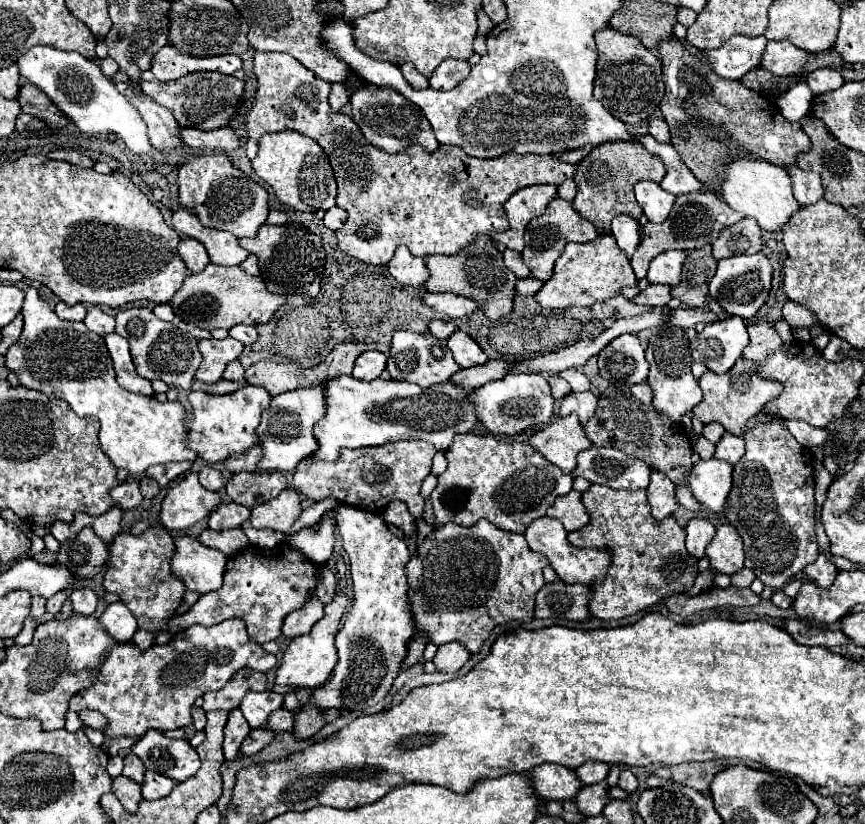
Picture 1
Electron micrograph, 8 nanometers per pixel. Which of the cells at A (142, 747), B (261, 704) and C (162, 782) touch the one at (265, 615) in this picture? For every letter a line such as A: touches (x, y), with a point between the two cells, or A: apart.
A: apart
B: apart
C: apart

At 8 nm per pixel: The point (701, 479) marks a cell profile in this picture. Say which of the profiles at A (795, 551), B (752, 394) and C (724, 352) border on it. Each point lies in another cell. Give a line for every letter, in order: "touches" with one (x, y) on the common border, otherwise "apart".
A: touches (729, 490)
B: apart
C: apart

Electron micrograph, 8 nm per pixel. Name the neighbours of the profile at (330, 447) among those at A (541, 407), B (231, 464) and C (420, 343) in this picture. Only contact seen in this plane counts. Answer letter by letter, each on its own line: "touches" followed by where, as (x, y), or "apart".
A: touches (473, 405)
B: apart
C: touches (419, 385)

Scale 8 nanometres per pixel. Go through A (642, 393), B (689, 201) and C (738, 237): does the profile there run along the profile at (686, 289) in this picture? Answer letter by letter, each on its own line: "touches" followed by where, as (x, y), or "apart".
A: apart
B: touches (698, 247)
C: touches (712, 253)

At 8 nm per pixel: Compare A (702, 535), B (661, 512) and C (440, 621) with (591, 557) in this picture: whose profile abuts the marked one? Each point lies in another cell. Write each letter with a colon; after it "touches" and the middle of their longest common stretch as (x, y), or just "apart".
A: apart
B: apart
C: touches (535, 551)

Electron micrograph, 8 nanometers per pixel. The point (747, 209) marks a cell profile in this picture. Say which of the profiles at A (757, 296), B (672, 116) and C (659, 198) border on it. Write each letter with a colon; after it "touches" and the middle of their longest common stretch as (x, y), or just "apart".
A: apart
B: touches (742, 159)
C: apart

